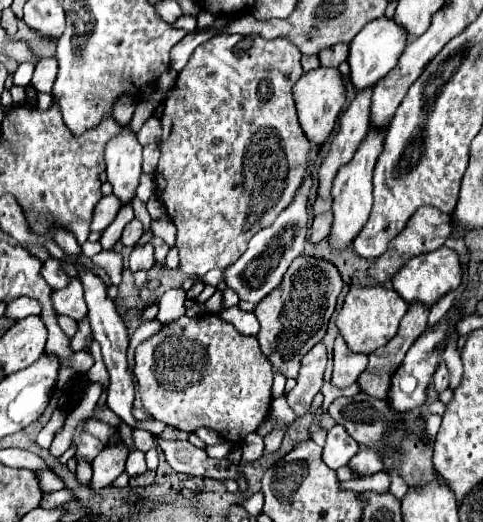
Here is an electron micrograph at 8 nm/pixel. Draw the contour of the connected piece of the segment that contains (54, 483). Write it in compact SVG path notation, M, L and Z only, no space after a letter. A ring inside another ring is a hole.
M43 470L35 473L39 480L40 488L44 493L51 494L64 488L63 481L52 471Z

